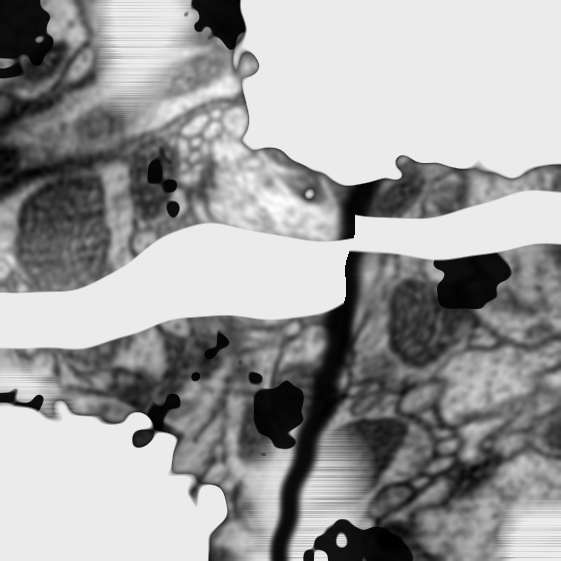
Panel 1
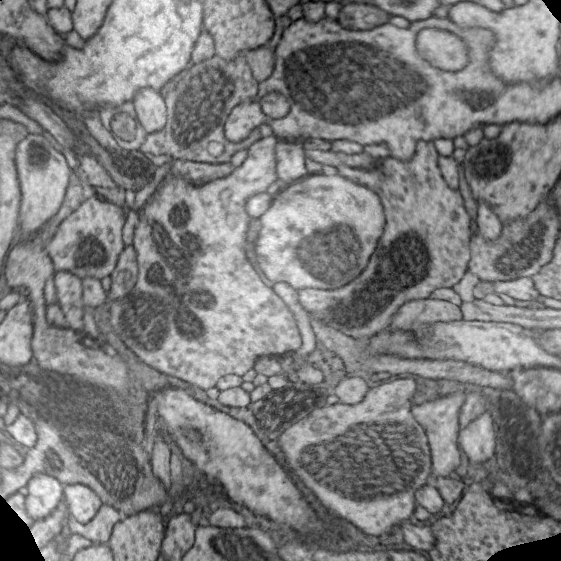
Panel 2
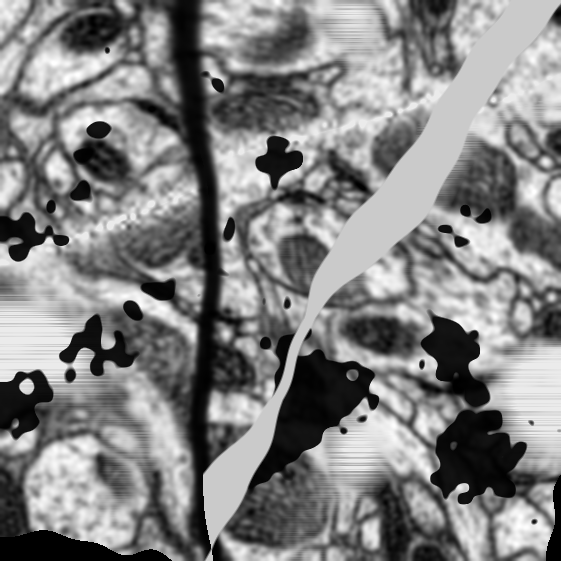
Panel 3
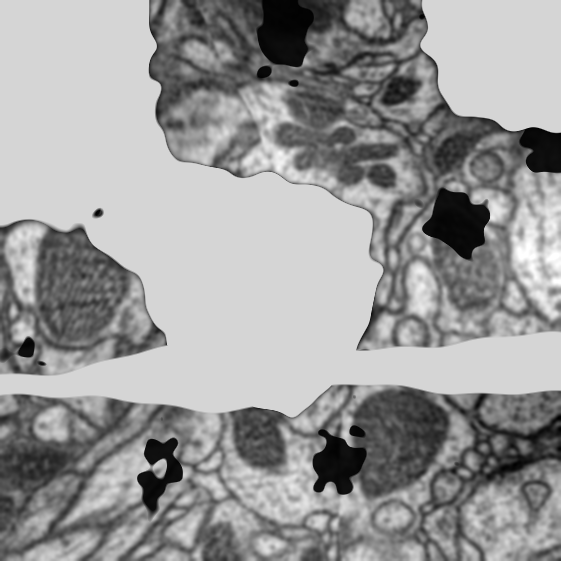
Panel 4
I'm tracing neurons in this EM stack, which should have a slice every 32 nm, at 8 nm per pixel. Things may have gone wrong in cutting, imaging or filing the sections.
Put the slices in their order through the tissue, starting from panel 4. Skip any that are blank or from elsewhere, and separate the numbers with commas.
4, 2, 1, 3

